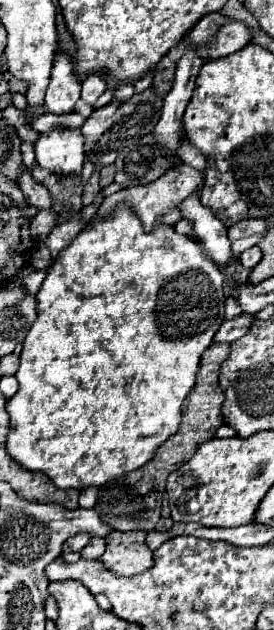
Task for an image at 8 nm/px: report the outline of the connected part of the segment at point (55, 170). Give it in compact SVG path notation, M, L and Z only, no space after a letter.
M53 130L41 134L35 142L37 164L49 174L57 176L77 176L83 168L83 134L75 130Z

